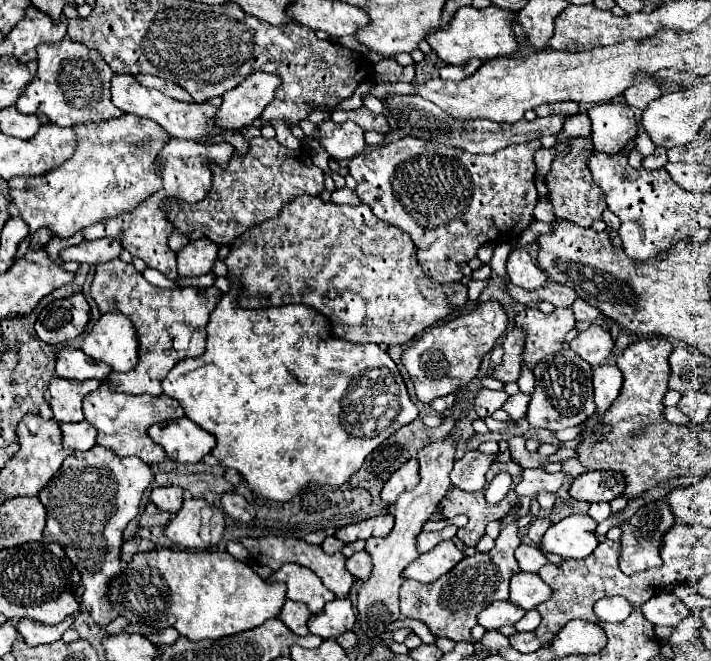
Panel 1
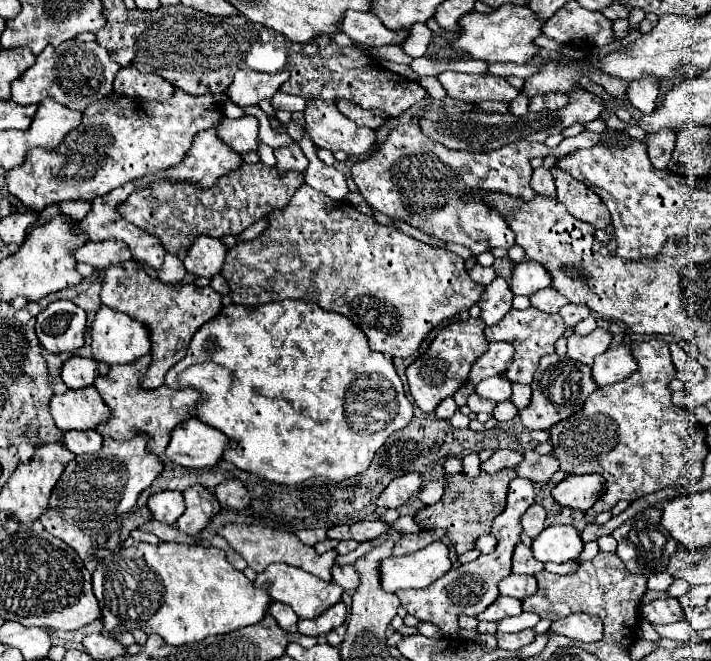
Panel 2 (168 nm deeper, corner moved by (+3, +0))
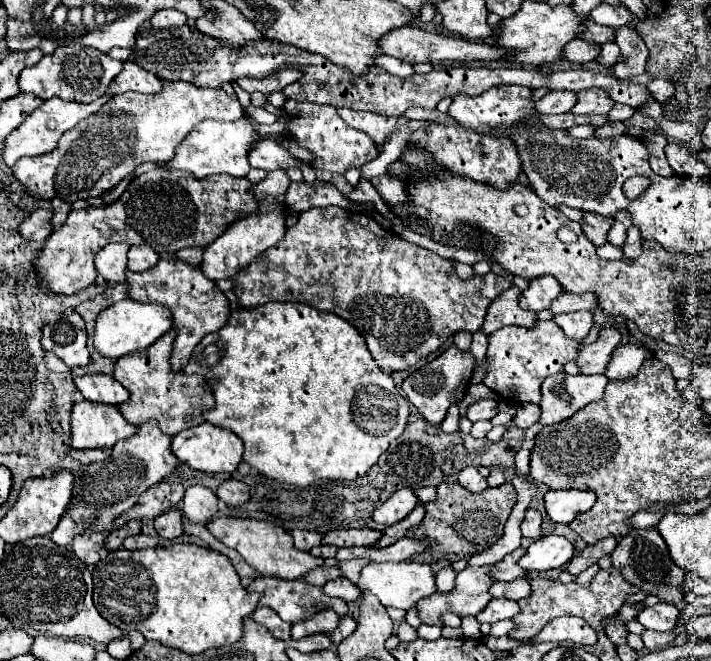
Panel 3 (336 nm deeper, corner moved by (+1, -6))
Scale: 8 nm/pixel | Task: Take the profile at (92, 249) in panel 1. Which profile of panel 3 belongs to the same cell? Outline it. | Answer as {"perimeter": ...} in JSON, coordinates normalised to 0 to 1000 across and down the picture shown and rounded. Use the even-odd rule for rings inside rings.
{"perimeter":[[[153,368],[145,374],[134,389],[134,404],[148,425],[156,428],[176,428],[176,407],[179,407],[179,368]]]}

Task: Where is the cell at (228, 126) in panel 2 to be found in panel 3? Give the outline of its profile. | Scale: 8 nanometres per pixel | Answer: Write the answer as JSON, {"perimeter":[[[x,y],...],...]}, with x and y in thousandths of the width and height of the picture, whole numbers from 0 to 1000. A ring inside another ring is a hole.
{"perimeter":[[[364,210],[359,219],[359,228],[350,231],[350,247],[359,256],[370,256],[370,259],[387,259],[387,256],[418,256],[423,250],[423,244],[418,238],[412,238],[401,222],[390,219],[381,210]]]}

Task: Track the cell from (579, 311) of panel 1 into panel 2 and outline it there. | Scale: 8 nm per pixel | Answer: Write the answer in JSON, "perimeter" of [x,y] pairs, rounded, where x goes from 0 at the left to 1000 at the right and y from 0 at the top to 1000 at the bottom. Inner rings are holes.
{"perimeter":[[[800,458],[800,461],[789,464],[789,467],[786,467],[786,474],[789,474],[789,480],[795,483],[795,492],[797,492],[797,495],[809,495],[817,483],[823,483],[823,480],[828,480],[828,477],[831,477],[831,467],[828,467],[828,464],[823,464],[823,461]]]}

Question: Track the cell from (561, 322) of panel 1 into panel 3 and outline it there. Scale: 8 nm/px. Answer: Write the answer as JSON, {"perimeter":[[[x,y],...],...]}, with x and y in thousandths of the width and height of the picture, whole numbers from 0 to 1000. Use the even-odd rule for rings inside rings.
{"perimeter":[[[755,486],[752,495],[705,495],[688,510],[685,528],[685,564],[679,579],[693,589],[710,607],[724,610],[758,610],[761,579],[778,564],[792,564],[792,552],[809,546],[814,534],[814,516],[792,507],[792,498],[781,486]]]}

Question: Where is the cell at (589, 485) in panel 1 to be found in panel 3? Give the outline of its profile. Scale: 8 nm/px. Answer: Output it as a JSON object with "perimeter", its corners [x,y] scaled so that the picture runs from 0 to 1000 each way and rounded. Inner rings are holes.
{"perimeter":[[[769,743],[767,770],[775,788],[803,791],[812,779],[828,773],[837,764],[837,749],[831,743]]]}

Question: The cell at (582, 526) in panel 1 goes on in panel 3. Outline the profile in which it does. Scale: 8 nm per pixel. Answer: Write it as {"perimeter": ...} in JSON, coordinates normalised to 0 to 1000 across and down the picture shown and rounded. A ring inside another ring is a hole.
{"perimeter":[[[772,809],[750,818],[741,837],[730,846],[730,858],[741,864],[769,864],[781,858],[795,858],[806,843],[809,828],[786,809]]]}

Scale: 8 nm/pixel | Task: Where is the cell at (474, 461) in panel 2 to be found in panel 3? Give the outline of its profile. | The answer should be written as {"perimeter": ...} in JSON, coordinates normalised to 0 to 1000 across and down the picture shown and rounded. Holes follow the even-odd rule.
{"perimeter":[[[654,707],[646,716],[646,731],[660,740],[660,743],[682,743],[685,740],[685,728],[682,722],[671,713],[671,707]]]}

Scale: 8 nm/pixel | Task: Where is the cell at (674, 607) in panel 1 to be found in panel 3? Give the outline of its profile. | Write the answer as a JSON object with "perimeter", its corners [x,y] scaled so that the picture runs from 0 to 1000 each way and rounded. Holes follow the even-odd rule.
{"perimeter":[[[924,912],[918,918],[904,921],[896,930],[896,939],[907,949],[907,952],[918,952],[918,955],[947,955],[952,946],[952,933],[955,933],[955,921],[944,912]]]}

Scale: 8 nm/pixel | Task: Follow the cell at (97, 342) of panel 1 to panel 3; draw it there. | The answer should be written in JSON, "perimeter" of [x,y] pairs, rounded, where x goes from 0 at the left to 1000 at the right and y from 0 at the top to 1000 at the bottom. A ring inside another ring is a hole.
{"perimeter":[[[173,452],[167,458],[150,464],[150,470],[139,474],[131,519],[134,519],[136,531],[145,534],[148,540],[167,543],[179,534],[207,528],[226,507],[232,507],[241,495],[243,495],[241,470],[235,470],[226,458],[201,458],[201,455],[190,455],[190,452]]]}

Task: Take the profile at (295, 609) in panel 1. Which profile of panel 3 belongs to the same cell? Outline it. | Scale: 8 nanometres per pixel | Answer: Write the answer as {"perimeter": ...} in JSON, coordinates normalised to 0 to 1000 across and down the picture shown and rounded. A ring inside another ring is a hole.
{"perimeter":[[[361,918],[359,927],[353,927],[350,933],[356,933],[359,939],[364,939],[367,946],[373,946],[373,952],[378,952],[387,964],[392,967],[406,967],[406,955],[409,955],[409,946],[406,943],[398,943],[398,936],[392,936],[392,930],[387,930],[381,921],[373,921],[373,918]]]}

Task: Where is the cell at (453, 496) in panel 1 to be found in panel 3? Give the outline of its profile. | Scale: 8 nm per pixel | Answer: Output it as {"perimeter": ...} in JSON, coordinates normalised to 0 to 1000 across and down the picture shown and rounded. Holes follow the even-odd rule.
{"perimeter":[[[646,728],[620,731],[615,737],[615,752],[598,761],[601,776],[595,791],[578,806],[584,815],[601,815],[606,828],[592,843],[584,843],[578,849],[589,849],[589,852],[609,852],[615,846],[660,849],[662,840],[688,831],[696,818],[705,815],[710,788],[724,761],[727,761],[727,743],[719,731],[710,731],[696,740],[685,737],[677,746],[657,743]]]}

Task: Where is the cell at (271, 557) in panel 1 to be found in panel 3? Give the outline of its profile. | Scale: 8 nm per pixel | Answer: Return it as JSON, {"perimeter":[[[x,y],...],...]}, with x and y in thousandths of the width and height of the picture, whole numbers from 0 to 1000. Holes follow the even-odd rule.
{"perimeter":[[[305,782],[288,794],[297,809],[314,818],[319,828],[328,828],[339,837],[339,843],[367,870],[392,870],[395,876],[421,876],[432,864],[454,855],[454,846],[440,843],[432,834],[421,834],[412,825],[412,812],[392,794],[361,785],[339,785],[339,782]]]}

